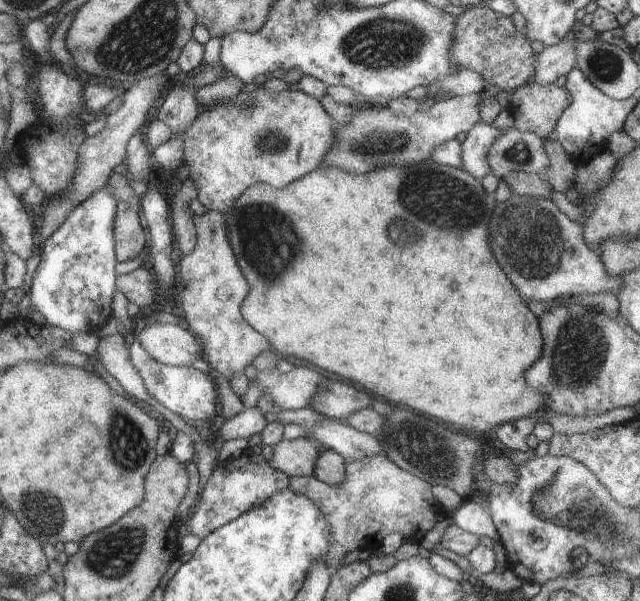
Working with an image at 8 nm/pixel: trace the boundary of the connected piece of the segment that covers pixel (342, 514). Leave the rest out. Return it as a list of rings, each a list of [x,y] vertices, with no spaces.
[[[386,455],[368,456],[361,460],[347,462],[346,477],[340,485],[331,486],[318,481],[312,476],[289,476],[289,489],[305,495],[327,517],[331,525],[331,541],[327,565],[338,567],[346,555],[360,548],[376,549],[384,536],[403,535],[413,538],[423,537],[436,523],[436,497],[432,495],[430,484],[422,478],[418,479],[413,473],[403,470],[401,466],[390,461]]]

